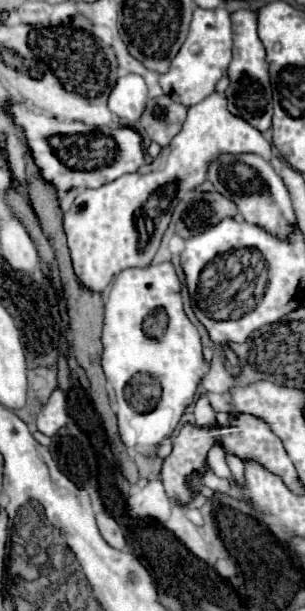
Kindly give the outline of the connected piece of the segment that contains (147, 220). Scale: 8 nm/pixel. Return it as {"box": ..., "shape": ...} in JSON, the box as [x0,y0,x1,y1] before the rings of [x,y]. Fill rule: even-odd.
{"box":[63,92,273,292],"shape":[[[215,92],[215,94],[207,96],[203,102],[191,106],[189,112],[187,112],[187,120],[185,120],[181,132],[171,140],[171,144],[169,144],[167,148],[161,150],[161,154],[159,154],[151,164],[145,164],[145,166],[141,166],[137,172],[125,174],[125,176],[121,176],[121,178],[117,178],[117,180],[113,180],[113,182],[109,182],[109,184],[105,184],[105,186],[101,186],[101,188],[95,188],[95,190],[81,190],[79,196],[75,198],[73,206],[63,214],[63,228],[65,228],[65,234],[67,234],[67,244],[69,244],[69,252],[71,252],[71,260],[73,260],[73,270],[75,270],[75,274],[77,274],[77,278],[79,278],[89,290],[93,290],[93,292],[103,292],[103,290],[111,284],[111,280],[113,280],[119,272],[123,272],[125,268],[147,268],[147,266],[151,266],[151,262],[153,262],[153,258],[155,258],[155,254],[157,254],[157,248],[159,248],[159,244],[161,244],[161,238],[163,238],[163,234],[165,234],[165,230],[167,230],[167,226],[169,226],[169,220],[171,220],[169,212],[173,212],[173,202],[175,202],[175,198],[177,198],[179,194],[185,194],[185,192],[189,192],[189,190],[193,190],[191,184],[203,184],[203,182],[207,180],[207,172],[209,172],[211,162],[215,162],[221,154],[243,154],[243,152],[257,154],[257,156],[261,156],[261,158],[265,158],[265,160],[271,160],[271,156],[273,156],[271,144],[263,138],[263,134],[261,134],[255,126],[251,126],[247,120],[243,120],[241,116],[235,116],[235,114],[231,114],[231,112],[227,110],[227,96],[225,96],[225,94]],[[145,202],[147,202],[149,208],[153,208],[153,210],[167,210],[167,208],[169,208],[169,212],[167,212],[167,214],[141,214]]]}

